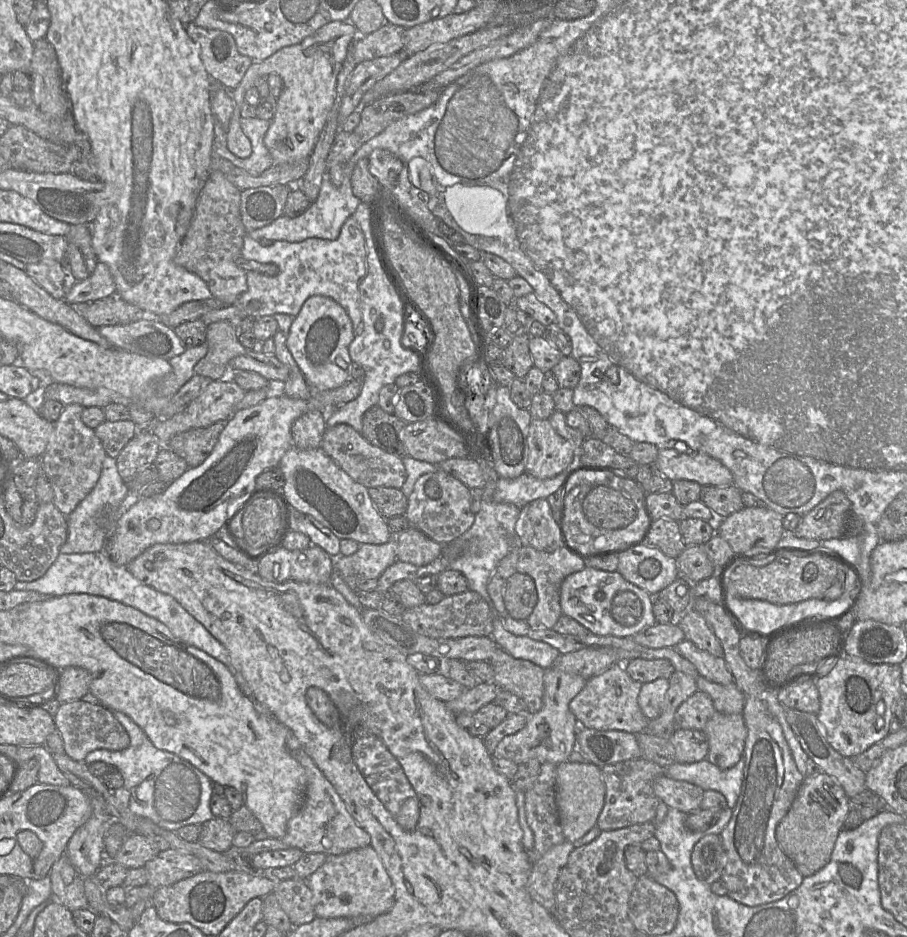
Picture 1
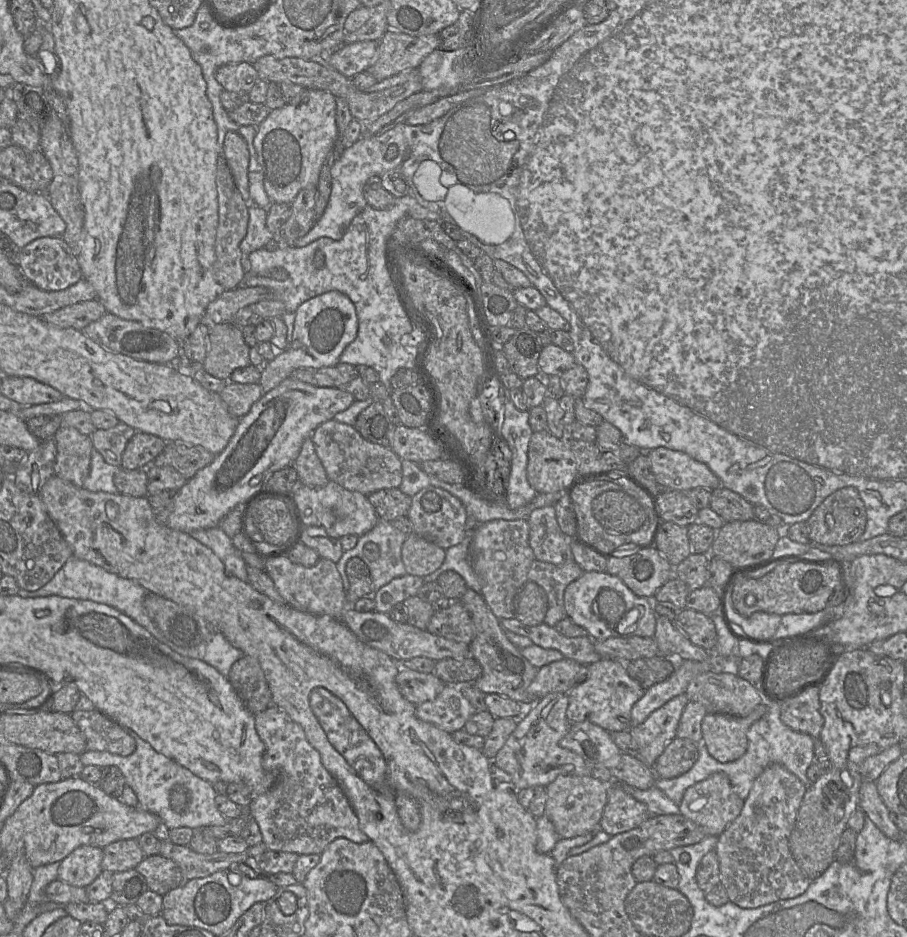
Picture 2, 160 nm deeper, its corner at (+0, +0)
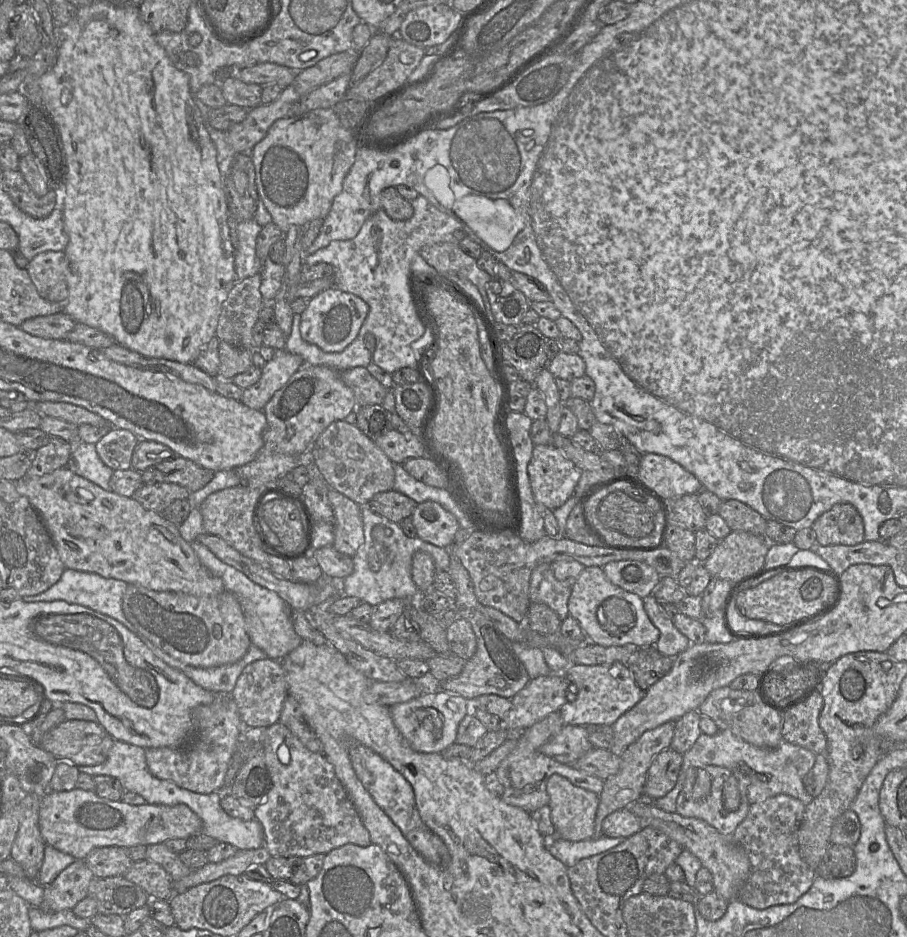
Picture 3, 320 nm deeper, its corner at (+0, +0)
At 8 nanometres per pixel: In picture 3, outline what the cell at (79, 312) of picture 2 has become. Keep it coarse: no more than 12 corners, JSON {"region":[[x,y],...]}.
{"region":[[65,312],[37,316],[19,327],[45,339],[65,339],[76,321]]}

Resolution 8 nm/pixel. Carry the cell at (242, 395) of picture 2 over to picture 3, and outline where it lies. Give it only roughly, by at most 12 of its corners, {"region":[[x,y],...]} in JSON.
{"region":[[285,349],[243,389],[240,401],[263,410],[303,365]]}

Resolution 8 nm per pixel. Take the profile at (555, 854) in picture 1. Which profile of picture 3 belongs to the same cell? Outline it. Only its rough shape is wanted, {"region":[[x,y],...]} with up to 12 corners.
{"region":[[676,721],[644,732],[620,755],[599,795],[594,835],[612,812],[643,796],[652,760],[670,748]]}

